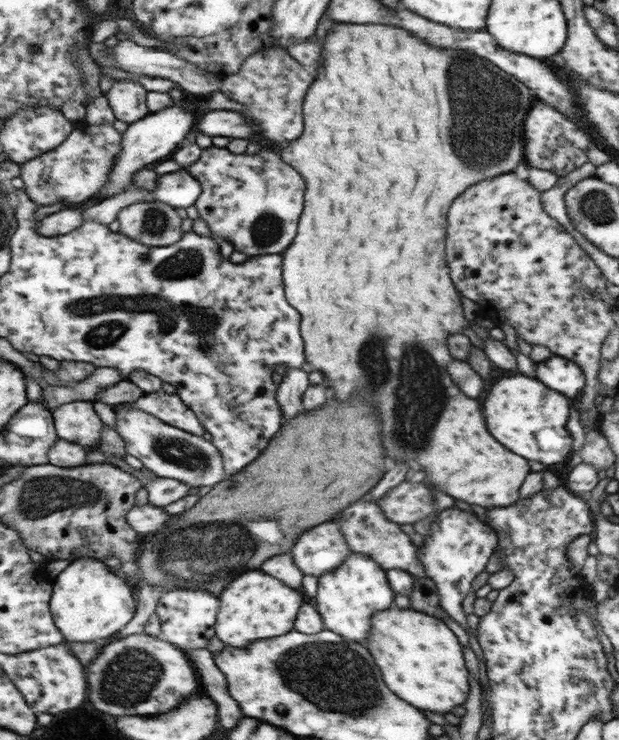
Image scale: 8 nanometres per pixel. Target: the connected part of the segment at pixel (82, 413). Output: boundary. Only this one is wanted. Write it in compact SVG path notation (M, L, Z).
M91 402L58 404L53 412L58 435L69 442L93 450L102 442L105 428Z

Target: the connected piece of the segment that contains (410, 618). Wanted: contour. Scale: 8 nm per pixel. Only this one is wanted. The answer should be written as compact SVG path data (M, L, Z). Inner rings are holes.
M391 608L391 612L379 612L375 616L375 636L367 644L371 656L375 656L375 664L383 668L383 680L403 700L415 704L415 708L442 715L451 713L455 706L463 706L469 692L467 668L457 638L441 620L413 612L411 608Z

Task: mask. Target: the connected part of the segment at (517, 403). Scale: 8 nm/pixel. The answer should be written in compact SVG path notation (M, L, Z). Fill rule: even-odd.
M525 376L501 378L489 388L483 408L487 408L491 436L495 436L499 444L507 444L507 448L511 448L511 452L517 456L535 460L539 464L559 464L571 452L571 436L565 430L569 400L563 394L549 390L541 382Z

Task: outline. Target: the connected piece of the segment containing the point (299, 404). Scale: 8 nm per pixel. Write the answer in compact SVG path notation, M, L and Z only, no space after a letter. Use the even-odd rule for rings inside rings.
M288 368L277 388L277 402L283 406L285 420L291 420L303 412L303 394L309 388L309 374L299 368Z

